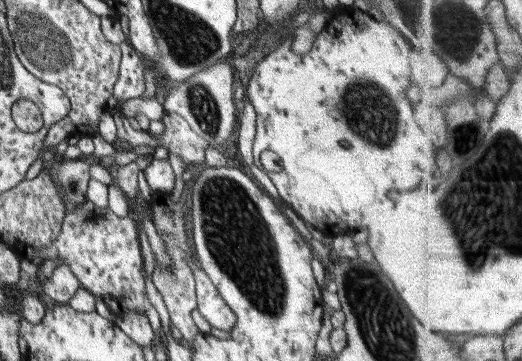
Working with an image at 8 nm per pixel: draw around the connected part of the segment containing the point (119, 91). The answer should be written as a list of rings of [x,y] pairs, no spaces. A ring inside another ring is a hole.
[[[128,41],[118,44],[120,52],[122,52],[122,59],[120,59],[118,82],[116,82],[116,86],[114,86],[112,95],[118,97],[120,104],[126,100],[140,97],[145,93],[142,56],[127,42]]]

